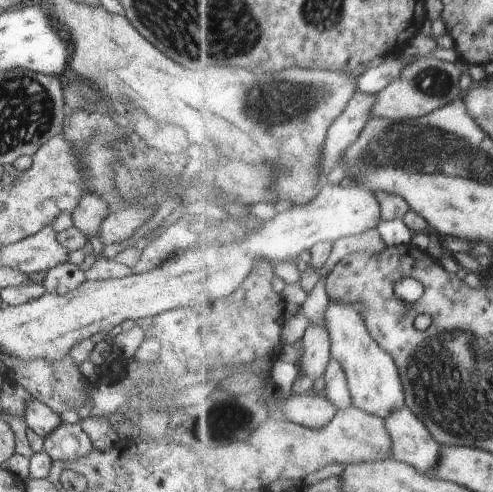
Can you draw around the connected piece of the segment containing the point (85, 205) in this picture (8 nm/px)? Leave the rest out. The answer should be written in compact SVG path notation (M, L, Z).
M81 190L79 200L72 209L73 226L77 227L81 234L87 236L98 234L101 221L109 214L108 204L98 199L96 194Z

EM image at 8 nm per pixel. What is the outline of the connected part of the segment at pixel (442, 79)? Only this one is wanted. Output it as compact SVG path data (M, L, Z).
M433 56L410 58L402 75L394 80L385 90L377 94L378 101L372 116L396 118L404 123L407 120L419 120L436 110L456 101L464 93L461 90L461 74L467 73L467 62L451 63Z

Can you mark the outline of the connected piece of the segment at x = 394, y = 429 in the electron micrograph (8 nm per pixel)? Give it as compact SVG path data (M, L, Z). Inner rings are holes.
M406 404L385 419L392 438L392 458L430 474L440 457L440 443L427 425Z

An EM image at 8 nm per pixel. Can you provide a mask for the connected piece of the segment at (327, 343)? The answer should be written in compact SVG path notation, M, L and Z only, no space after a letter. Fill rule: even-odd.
M311 324L301 337L302 349L300 368L303 374L313 380L325 376L326 368L332 359L332 340L323 325Z

